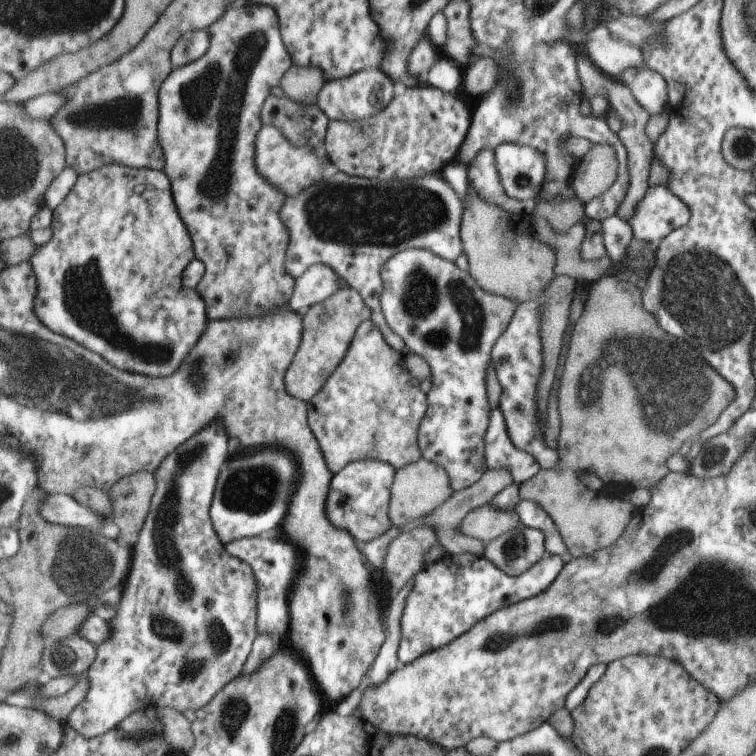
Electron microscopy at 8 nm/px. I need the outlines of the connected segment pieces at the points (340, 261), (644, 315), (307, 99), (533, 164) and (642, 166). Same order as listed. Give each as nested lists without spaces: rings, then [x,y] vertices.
[[[334,168],[334,184],[328,184],[325,180],[320,180],[316,182],[314,188],[308,188],[304,190],[299,196],[287,195],[287,200],[284,202],[283,208],[279,210],[279,214],[282,216],[283,222],[290,228],[291,233],[291,244],[290,248],[287,250],[287,270],[297,279],[298,276],[302,275],[312,265],[325,264],[332,267],[332,270],[336,272],[339,278],[344,278],[348,282],[348,286],[351,289],[359,291],[363,295],[363,300],[369,307],[371,307],[371,320],[376,324],[381,331],[383,331],[386,341],[396,350],[400,350],[400,354],[406,356],[408,352],[408,347],[406,343],[398,336],[395,331],[388,326],[386,315],[383,313],[383,306],[380,302],[380,297],[383,292],[383,279],[380,278],[380,269],[391,260],[391,257],[396,253],[408,249],[424,249],[429,250],[432,254],[436,254],[438,258],[443,258],[444,260],[449,260],[455,262],[455,260],[463,253],[463,241],[462,241],[462,224],[463,224],[463,201],[456,194],[454,187],[445,179],[440,172],[435,172],[432,174],[426,174],[426,176],[420,178],[411,178],[410,180],[399,180],[399,181],[377,181],[376,179],[368,179],[366,177],[354,177],[346,176],[342,174],[341,170],[336,170]]]
[[[602,275],[593,281],[571,338],[558,390],[561,429],[557,448],[561,463],[558,468],[540,470],[530,481],[519,485],[519,498],[524,507],[546,510],[560,531],[570,557],[575,557],[590,556],[613,545],[636,511],[630,501],[587,488],[581,483],[584,474],[598,476],[605,486],[622,484],[631,490],[658,486],[671,472],[668,462],[673,451],[684,446],[684,442],[696,443],[700,434],[714,425],[735,400],[736,391],[704,358],[700,347],[673,337],[660,326],[659,318],[644,307],[642,285],[633,279]]]
[[[292,63],[288,72],[284,74],[280,87],[286,98],[310,106],[318,101],[319,93],[327,79],[324,78],[323,70],[317,66],[296,66]]]
[[[504,142],[493,151],[504,192],[518,202],[535,199],[546,180],[547,159],[544,154],[515,142]]]
[[[608,75],[598,76],[594,78],[594,86],[591,91],[592,95],[602,94],[608,99],[611,109],[617,112],[617,116],[620,116],[624,120],[624,128],[621,128],[617,133],[620,141],[627,152],[627,167],[630,174],[629,187],[624,201],[617,209],[617,215],[626,221],[626,218],[632,218],[634,216],[634,210],[636,210],[636,202],[644,198],[646,190],[648,190],[648,174],[650,172],[650,164],[652,164],[652,154],[654,153],[654,145],[650,142],[646,134],[646,127],[650,114],[640,106],[640,103],[634,98],[632,91],[625,84],[616,82],[614,78]]]

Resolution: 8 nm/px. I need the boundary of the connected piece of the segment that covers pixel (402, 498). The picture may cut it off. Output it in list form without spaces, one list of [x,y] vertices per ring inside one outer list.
[[[421,456],[420,460],[400,468],[394,475],[392,486],[390,486],[390,504],[386,512],[391,526],[398,528],[434,512],[452,496],[452,493],[446,470],[436,462],[430,462]]]

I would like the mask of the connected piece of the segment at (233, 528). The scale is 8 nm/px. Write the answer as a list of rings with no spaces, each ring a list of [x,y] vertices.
[[[262,448],[252,454],[228,459],[218,478],[211,505],[211,521],[223,544],[244,537],[260,536],[278,526],[288,512],[288,502],[298,480],[298,464],[286,450]]]

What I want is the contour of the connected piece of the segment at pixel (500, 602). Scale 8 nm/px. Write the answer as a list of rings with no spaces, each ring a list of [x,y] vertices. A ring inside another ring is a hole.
[[[449,554],[434,564],[425,565],[412,578],[413,587],[400,618],[399,664],[410,664],[432,650],[443,649],[497,610],[543,593],[554,584],[565,564],[560,556],[546,554],[518,576],[500,570],[491,559],[473,554]]]

